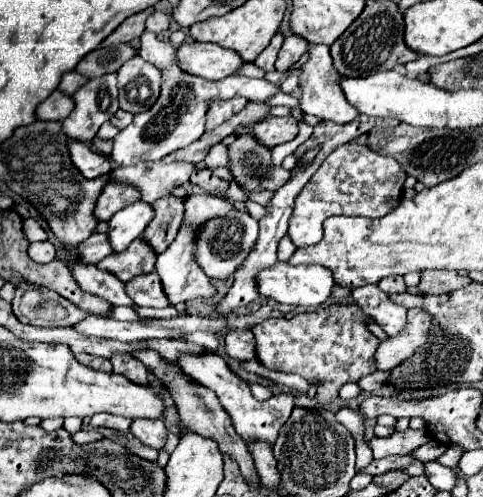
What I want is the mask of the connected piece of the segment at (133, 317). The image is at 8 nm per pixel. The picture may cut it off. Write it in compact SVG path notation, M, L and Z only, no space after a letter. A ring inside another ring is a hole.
M113 307L108 317L117 321L139 321L137 313L131 311L129 307Z

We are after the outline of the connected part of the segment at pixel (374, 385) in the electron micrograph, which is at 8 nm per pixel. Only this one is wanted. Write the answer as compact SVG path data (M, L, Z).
M387 371L387 373L371 373L371 375L363 377L357 385L359 385L363 391L375 391L375 389L383 387L383 383L385 383L387 377L389 377L389 371Z

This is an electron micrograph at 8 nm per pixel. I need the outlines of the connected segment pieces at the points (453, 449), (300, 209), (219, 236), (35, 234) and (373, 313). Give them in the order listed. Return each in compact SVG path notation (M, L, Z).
M451 445L447 447L445 453L437 459L437 461L441 461L444 466L455 468L459 463L459 459L461 459L461 455L465 453L465 449L461 447L461 445Z
M351 141L337 147L297 195L295 209L289 219L289 239L295 247L317 245L323 239L323 221L331 215L357 215L367 219L385 217L399 205L405 177L405 169L393 157L373 153L367 145Z
M231 211L223 217L213 217L205 221L197 231L197 245L193 249L193 259L209 279L225 281L241 267L245 257L253 251L253 247L257 245L257 235L259 235L257 219L253 219L249 213Z
M25 219L23 231L25 231L25 237L27 237L29 241L47 241L47 239L49 239L47 231L39 225L37 219Z
M365 285L351 291L353 303L361 307L387 335L395 335L403 331L407 321L407 309L393 303L377 285Z

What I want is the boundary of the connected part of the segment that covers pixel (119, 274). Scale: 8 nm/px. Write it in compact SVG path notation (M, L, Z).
M135 239L123 253L111 253L103 261L99 261L101 271L109 271L121 281L129 281L131 277L153 273L157 255L143 245L143 241Z

